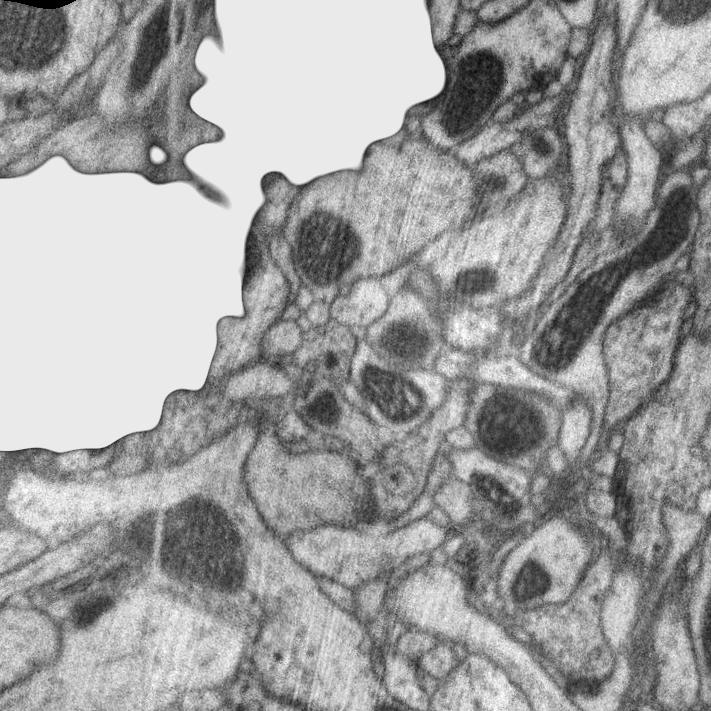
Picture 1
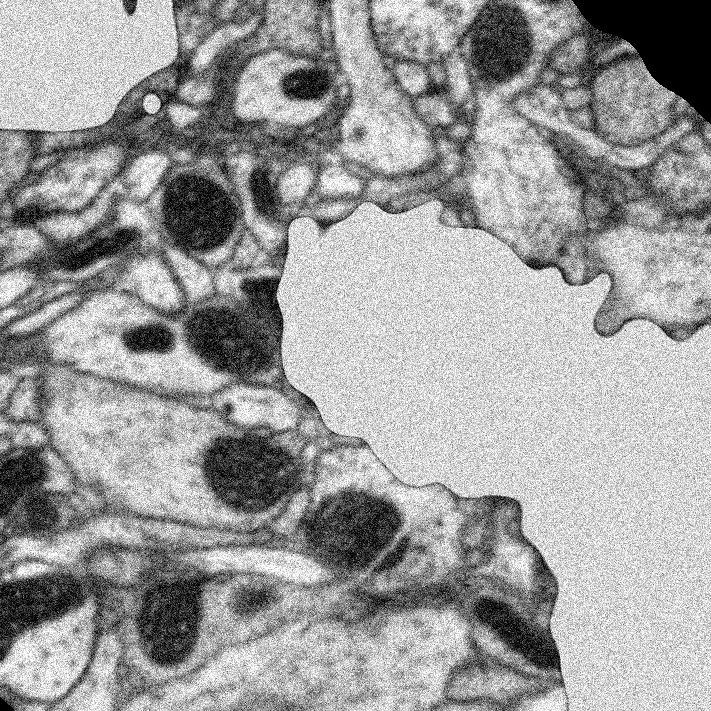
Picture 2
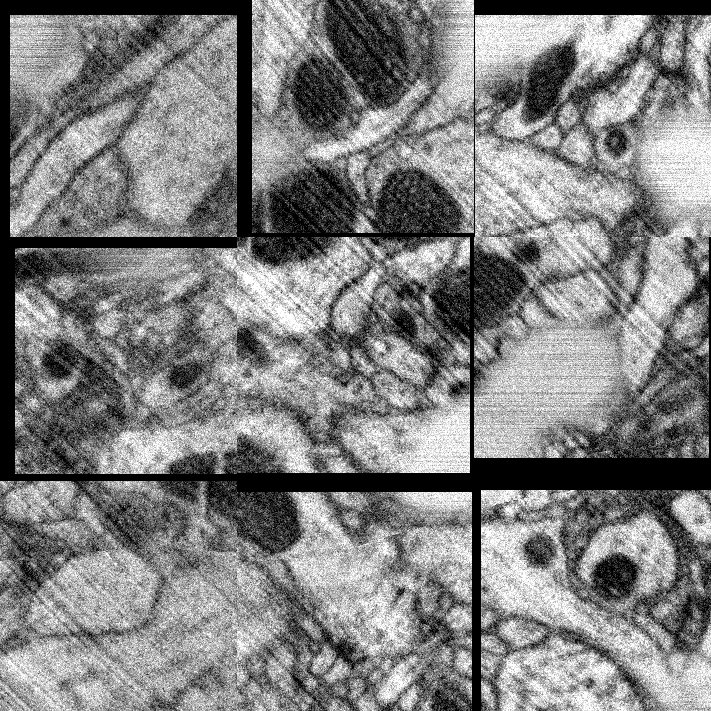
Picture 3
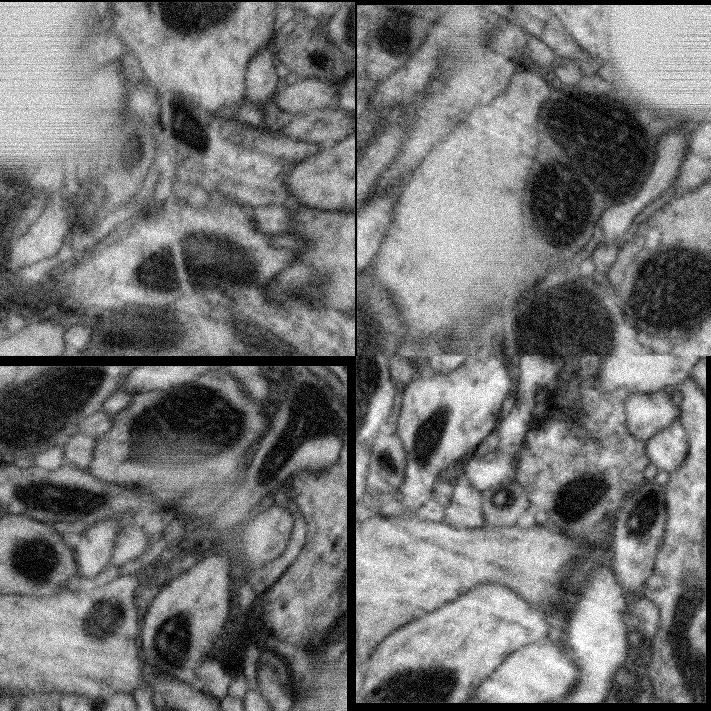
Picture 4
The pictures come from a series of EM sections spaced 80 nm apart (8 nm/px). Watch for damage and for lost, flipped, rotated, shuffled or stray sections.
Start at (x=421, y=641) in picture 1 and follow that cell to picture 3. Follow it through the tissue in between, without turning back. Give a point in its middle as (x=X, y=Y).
(x=466, y=620)

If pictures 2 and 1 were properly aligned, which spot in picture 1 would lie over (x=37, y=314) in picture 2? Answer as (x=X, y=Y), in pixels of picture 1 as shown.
(x=578, y=231)

